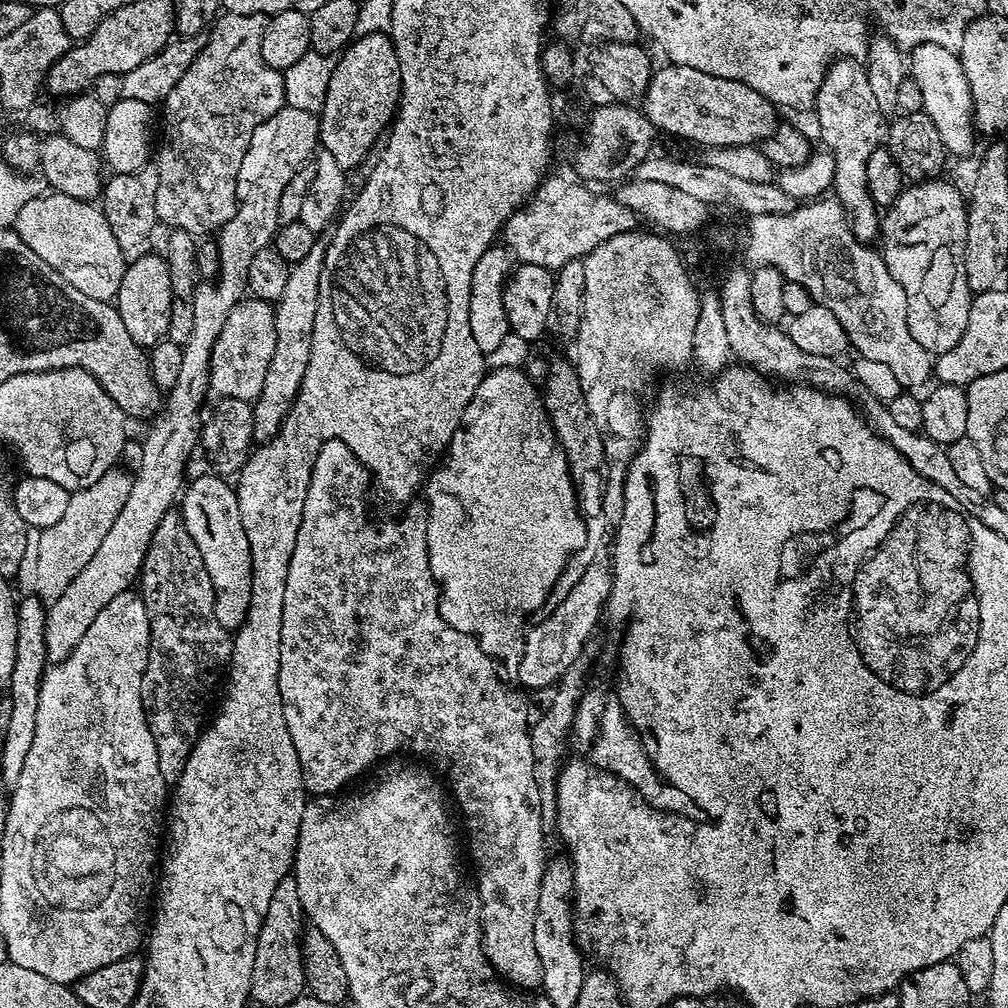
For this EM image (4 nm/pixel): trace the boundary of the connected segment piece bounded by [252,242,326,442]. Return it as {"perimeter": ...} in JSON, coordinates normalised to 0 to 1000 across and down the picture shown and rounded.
{"perimeter":[[[315,240],[308,248],[308,252],[304,252],[304,256],[300,256],[300,260],[287,265],[284,288],[280,288],[280,296],[273,299],[272,355],[268,355],[268,367],[264,367],[264,379],[260,379],[260,387],[250,401],[251,438],[265,438],[273,435],[300,383],[300,375],[304,371],[304,363],[308,359],[308,343],[312,335],[312,312],[321,267],[322,247],[322,243]]]}

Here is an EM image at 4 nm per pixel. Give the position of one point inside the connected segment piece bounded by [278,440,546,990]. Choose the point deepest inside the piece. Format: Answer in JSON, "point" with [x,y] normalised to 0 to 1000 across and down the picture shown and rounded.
{"point":[364,662]}

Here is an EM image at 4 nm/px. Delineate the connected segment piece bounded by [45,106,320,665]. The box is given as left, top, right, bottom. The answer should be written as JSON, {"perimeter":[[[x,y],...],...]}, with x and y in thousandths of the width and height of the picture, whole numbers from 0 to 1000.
{"perimeter":[[[287,105],[278,107],[274,115],[269,115],[260,121],[260,125],[256,125],[256,129],[252,129],[234,178],[234,211],[218,227],[213,239],[218,265],[209,280],[194,282],[192,328],[188,331],[188,339],[181,342],[181,363],[177,377],[166,390],[162,408],[150,418],[152,421],[147,434],[142,434],[141,462],[131,472],[129,490],[125,490],[125,498],[121,506],[117,506],[113,522],[105,526],[101,542],[93,546],[93,554],[85,558],[83,564],[75,570],[73,577],[69,577],[69,581],[65,581],[63,589],[47,600],[45,641],[49,660],[62,657],[71,648],[73,641],[81,637],[81,629],[85,629],[89,617],[97,613],[109,593],[118,587],[128,586],[136,578],[149,534],[153,534],[157,518],[161,518],[166,508],[172,507],[185,476],[183,463],[199,436],[198,404],[202,401],[202,392],[208,389],[208,355],[212,339],[216,339],[216,331],[220,331],[220,323],[224,323],[228,308],[232,308],[232,304],[243,297],[248,259],[256,248],[271,241],[278,222],[276,200],[280,197],[280,188],[284,188],[284,185],[288,185],[288,177],[292,177],[292,173],[311,158],[316,134],[314,112],[304,112]]]}

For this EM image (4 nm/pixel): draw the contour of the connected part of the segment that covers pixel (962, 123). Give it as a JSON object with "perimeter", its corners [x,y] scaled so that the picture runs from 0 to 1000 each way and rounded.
{"perimeter":[[[912,44],[903,52],[903,79],[909,82],[913,90],[912,106],[923,117],[923,121],[927,121],[938,148],[943,154],[944,151],[948,155],[962,154],[970,132],[966,126],[964,94],[952,67],[951,55],[938,54],[938,50],[930,44]]]}

